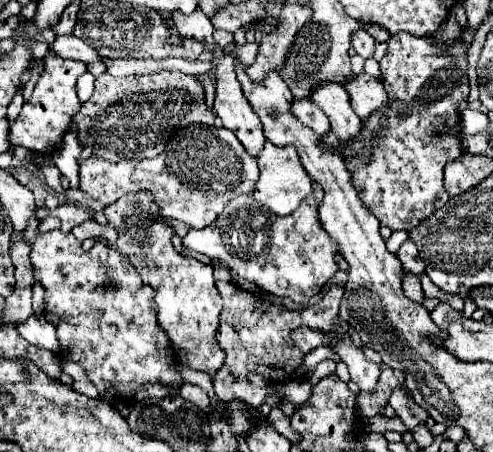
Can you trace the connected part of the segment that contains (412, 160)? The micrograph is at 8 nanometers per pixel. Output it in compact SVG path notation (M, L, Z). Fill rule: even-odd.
M394 34L390 36L388 52L380 62L380 70L384 74L382 84L390 94L390 110L386 110L382 118L374 114L370 122L364 122L358 142L352 142L346 148L338 146L338 138L334 138L332 132L322 136L322 146L338 148L340 154L346 158L348 170L350 174L354 174L354 188L358 190L358 196L380 220L382 226L388 226L392 230L412 230L422 218L434 214L450 198L442 184L442 170L448 160L464 154L458 132L460 114L456 108L462 100L468 98L466 66L468 62L462 42L456 42L450 48L442 48L434 44L430 36L414 38L410 34Z

